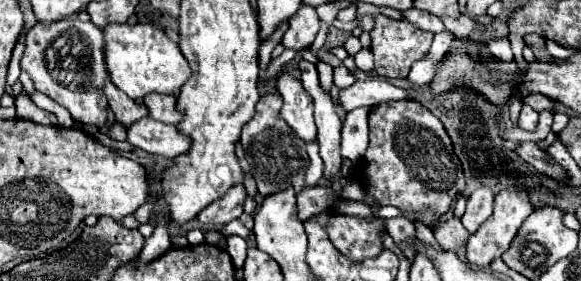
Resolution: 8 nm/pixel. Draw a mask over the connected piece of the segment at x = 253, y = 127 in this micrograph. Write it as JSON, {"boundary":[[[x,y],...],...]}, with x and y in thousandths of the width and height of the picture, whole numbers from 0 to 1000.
{"boundary":[[[453,338],[439,374],[435,423],[415,466],[415,516],[422,537],[422,566],[432,587],[432,623],[442,644],[442,673],[449,701],[463,701],[494,665],[504,665],[508,687],[518,687],[525,665],[525,609],[532,587],[532,559],[525,537],[525,509],[508,488],[504,459],[484,423],[484,345]]]}

